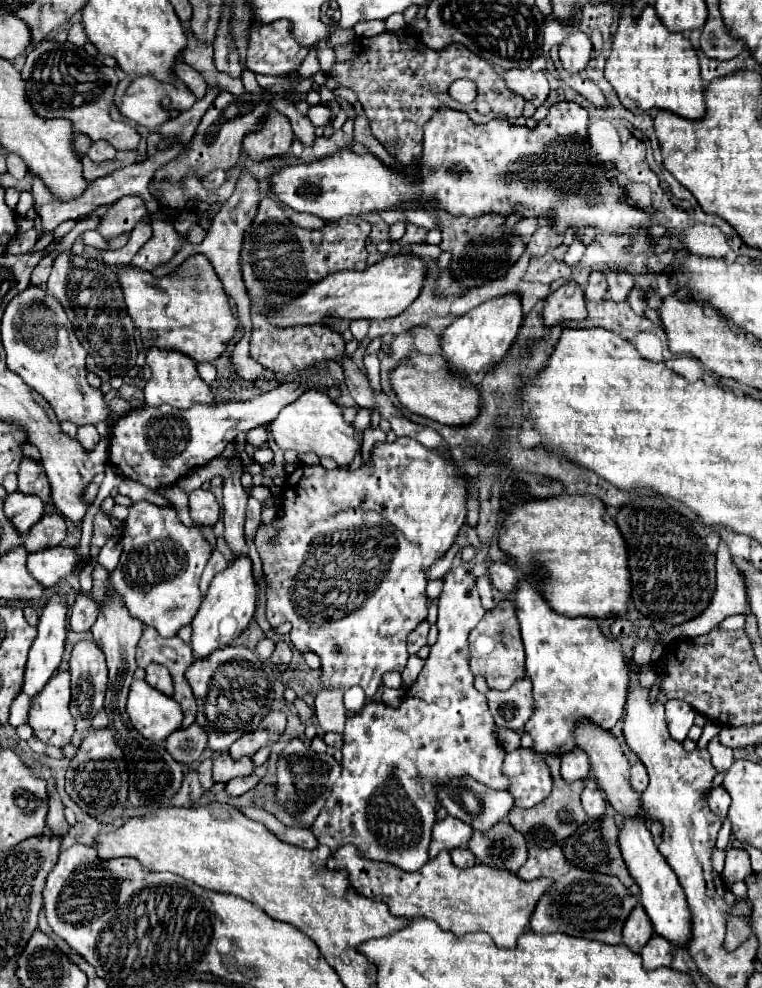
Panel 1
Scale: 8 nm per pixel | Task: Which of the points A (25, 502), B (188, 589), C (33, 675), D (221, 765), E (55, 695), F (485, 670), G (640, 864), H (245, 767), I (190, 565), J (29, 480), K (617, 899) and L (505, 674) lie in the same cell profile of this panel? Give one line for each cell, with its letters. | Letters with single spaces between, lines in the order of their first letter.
A
B I
C
D H
E
F L
G
J
K

